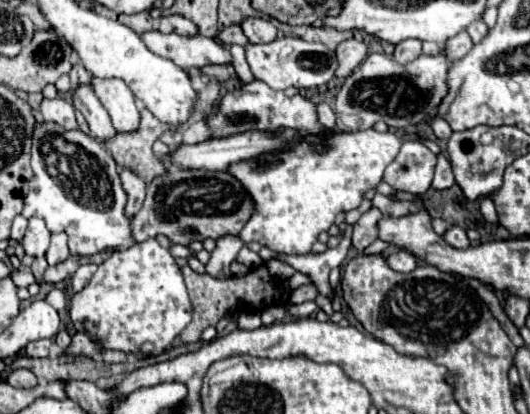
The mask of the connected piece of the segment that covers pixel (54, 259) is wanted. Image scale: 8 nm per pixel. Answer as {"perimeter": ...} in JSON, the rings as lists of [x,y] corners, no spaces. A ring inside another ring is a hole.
{"perimeter":[[[65,233],[51,235],[51,245],[49,245],[49,249],[47,249],[47,261],[49,261],[49,265],[57,265],[57,263],[65,261],[67,257],[69,257],[67,235],[65,235]]]}

